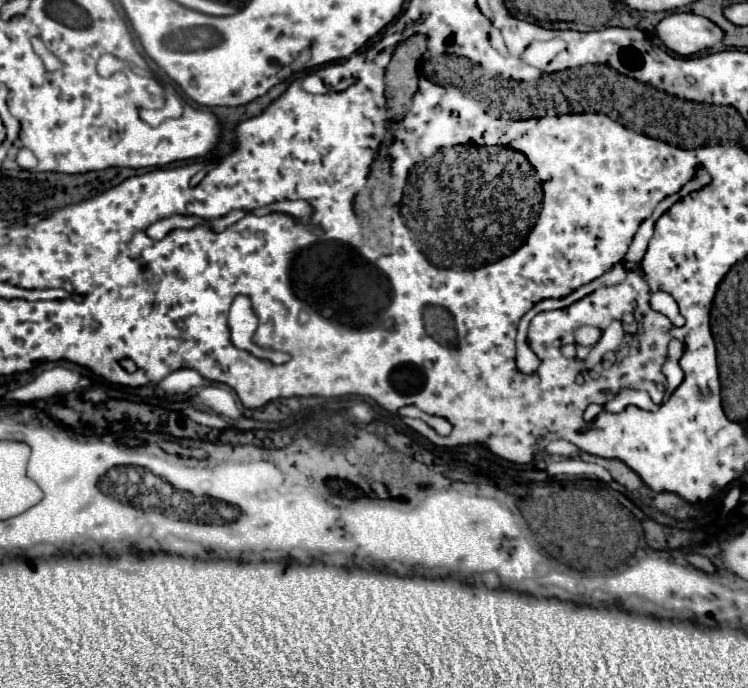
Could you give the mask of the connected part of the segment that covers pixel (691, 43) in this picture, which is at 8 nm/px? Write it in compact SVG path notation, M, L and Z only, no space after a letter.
M671 13L655 25L655 35L667 49L689 57L705 51L723 39L723 31L705 17L693 13Z

